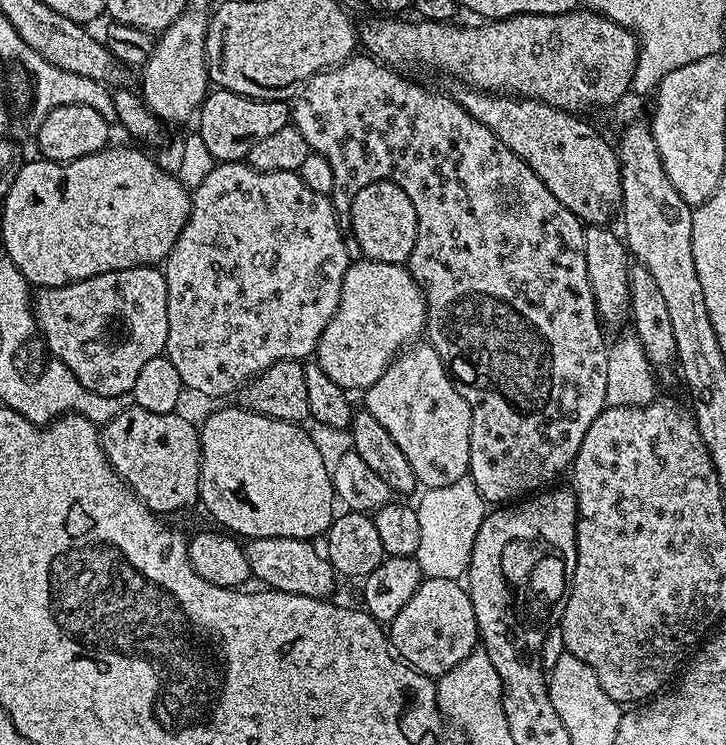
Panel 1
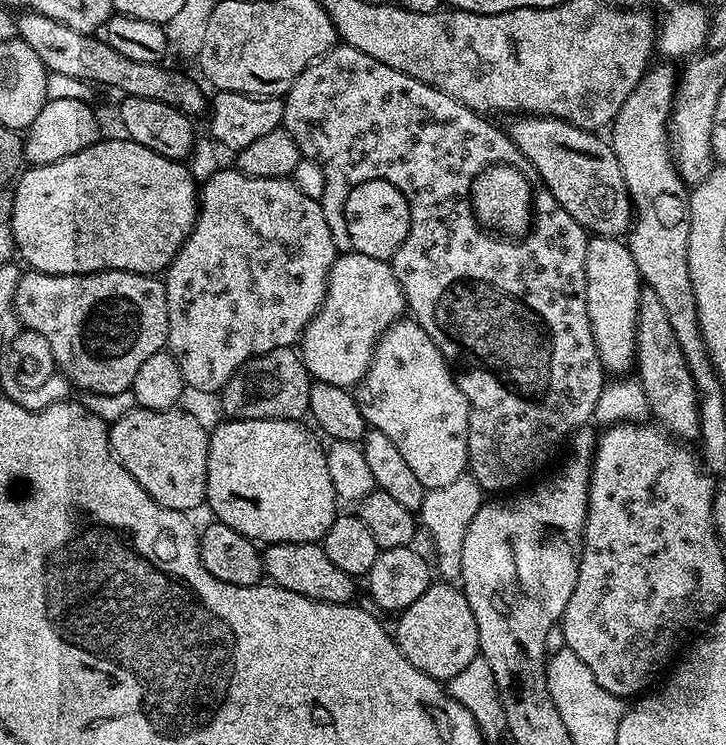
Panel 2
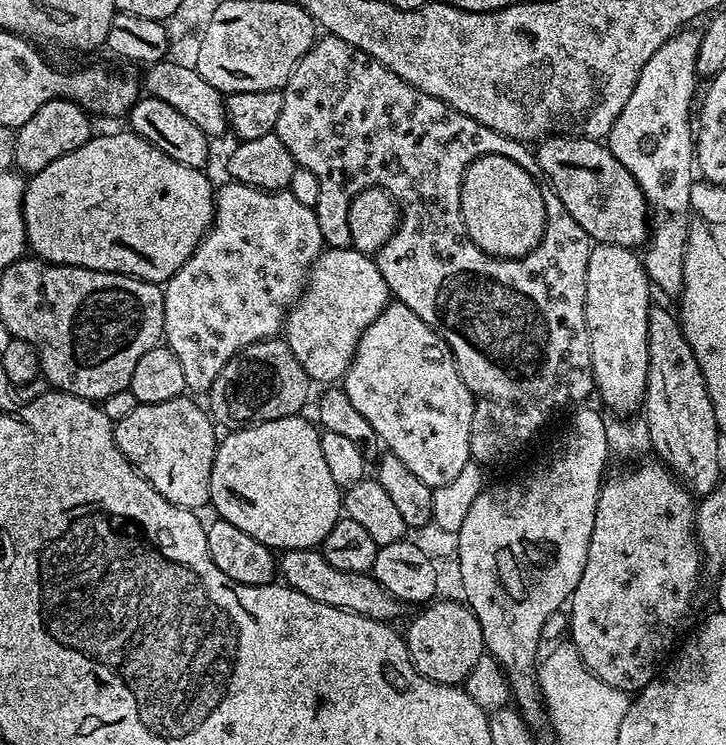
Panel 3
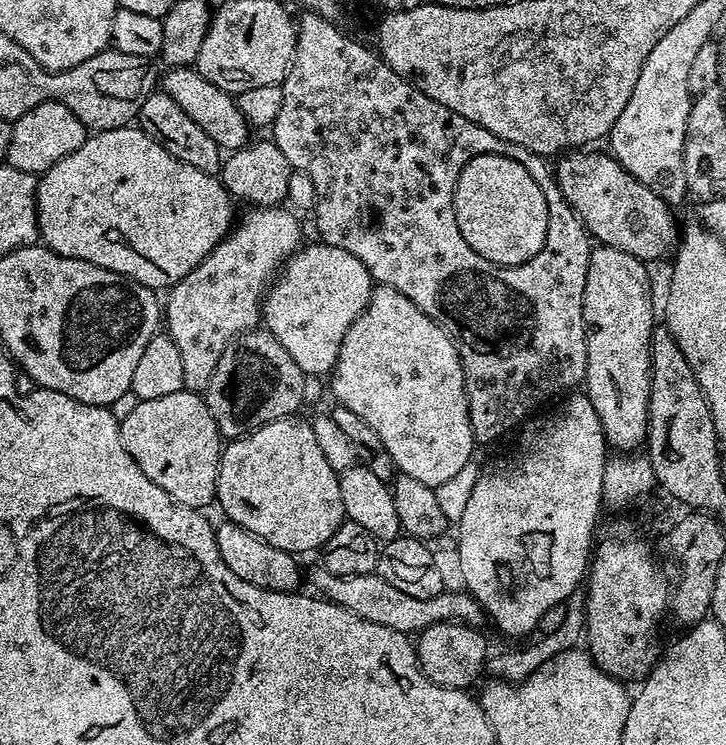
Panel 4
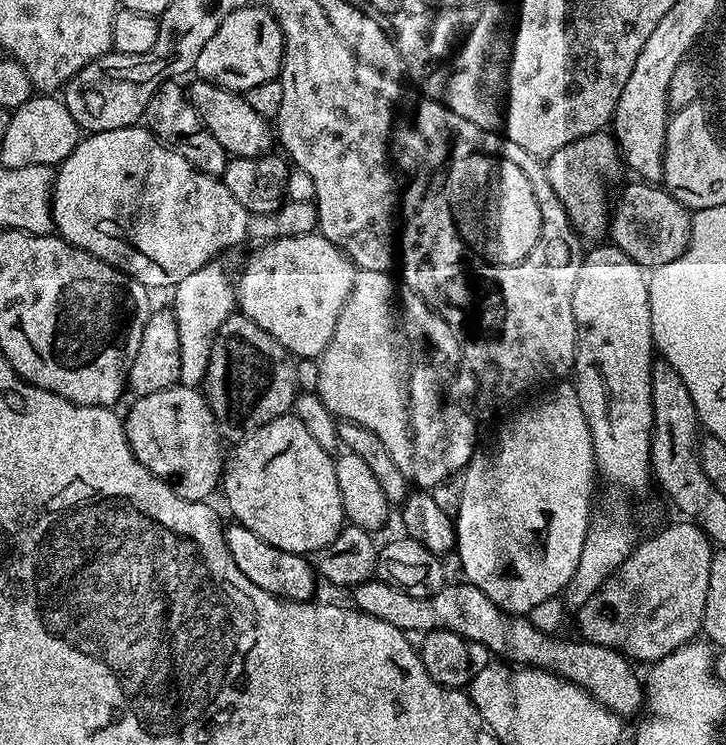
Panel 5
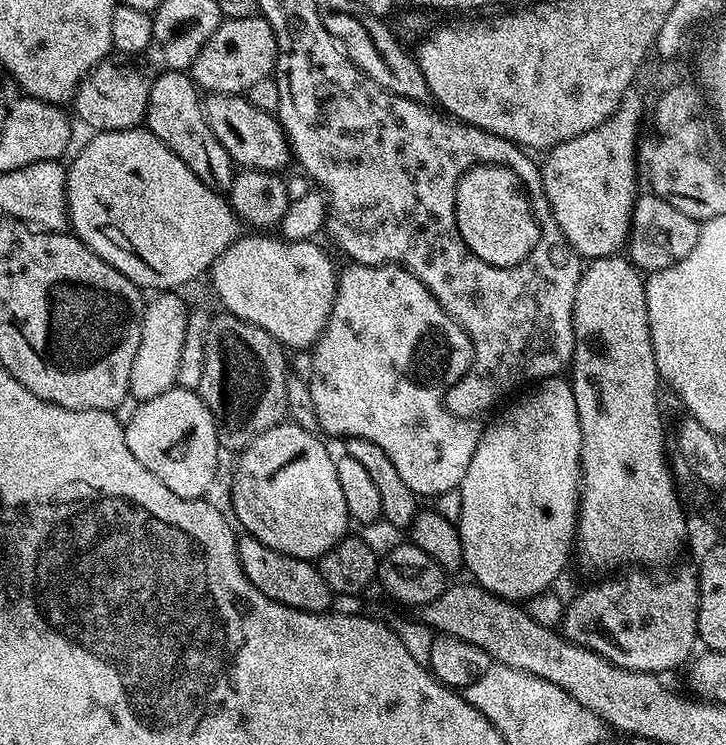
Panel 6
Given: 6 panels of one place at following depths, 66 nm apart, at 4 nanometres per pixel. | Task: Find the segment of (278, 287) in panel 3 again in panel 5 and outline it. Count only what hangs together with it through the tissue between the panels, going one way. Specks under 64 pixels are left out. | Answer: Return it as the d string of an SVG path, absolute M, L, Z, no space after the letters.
M213 262L202 266L202 270L194 270L194 274L190 274L190 278L182 278L182 282L177 284L174 289L174 295L176 295L176 301L170 304L170 311L176 315L178 322L178 350L182 358L179 383L185 388L199 389L205 383L208 374L208 363L216 335L238 308L234 280L231 275L228 277L227 270L220 265L220 262Z

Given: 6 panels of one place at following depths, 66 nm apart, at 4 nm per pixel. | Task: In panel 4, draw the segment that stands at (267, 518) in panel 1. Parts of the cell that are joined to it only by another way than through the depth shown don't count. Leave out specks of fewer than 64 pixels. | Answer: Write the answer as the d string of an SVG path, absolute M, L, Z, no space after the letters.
M285 418L275 420L246 436L237 436L223 445L216 479L215 503L225 512L233 524L250 530L270 546L286 550L293 554L323 549L325 542L338 530L346 517L340 493L340 478L337 472L326 462L318 441L314 439L314 430L307 419Z

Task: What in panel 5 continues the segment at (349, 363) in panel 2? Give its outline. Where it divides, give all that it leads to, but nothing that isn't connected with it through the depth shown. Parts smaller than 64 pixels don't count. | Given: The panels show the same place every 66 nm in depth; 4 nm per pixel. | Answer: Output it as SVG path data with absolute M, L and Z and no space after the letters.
M319 231L301 236L287 236L281 240L261 243L244 268L244 273L234 280L236 303L247 320L253 320L266 334L270 334L293 357L315 361L323 356L330 338L334 338L334 326L346 306L356 284L358 269L338 246L334 246Z

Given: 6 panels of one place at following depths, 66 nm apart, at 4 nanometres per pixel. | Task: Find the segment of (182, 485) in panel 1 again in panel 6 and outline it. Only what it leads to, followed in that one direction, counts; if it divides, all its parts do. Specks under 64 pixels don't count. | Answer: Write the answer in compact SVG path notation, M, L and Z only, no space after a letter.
M179 386L166 390L166 394L158 394L158 398L150 398L143 401L138 410L134 410L134 418L124 425L124 437L126 446L130 446L130 454L158 478L178 498L183 500L198 500L207 497L208 487L216 480L216 471L220 468L220 455L222 449L218 442L216 423L206 406L206 402L200 396L199 391Z

